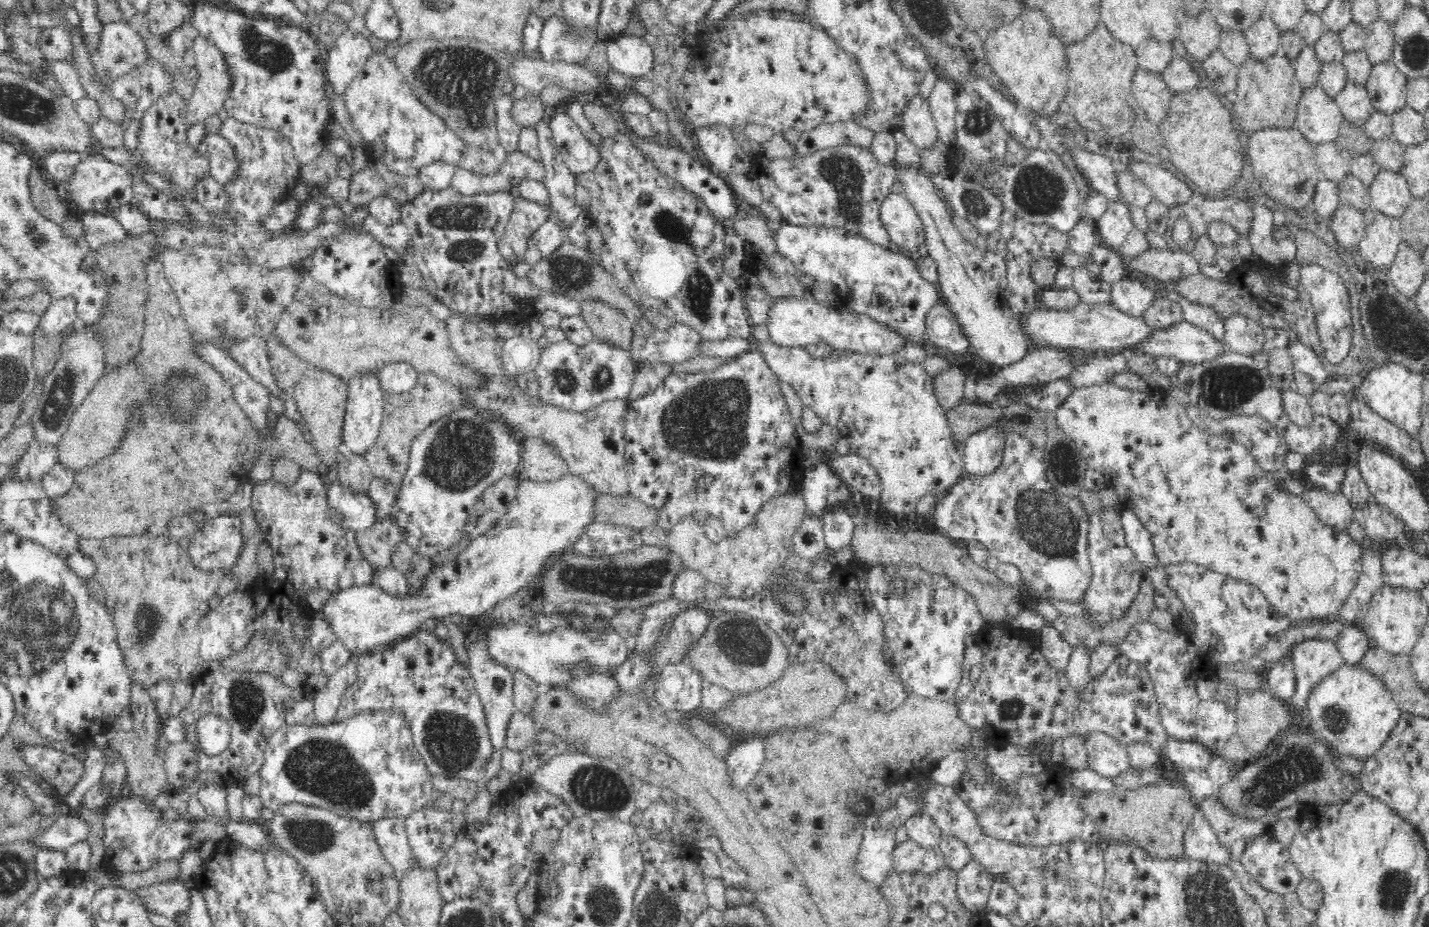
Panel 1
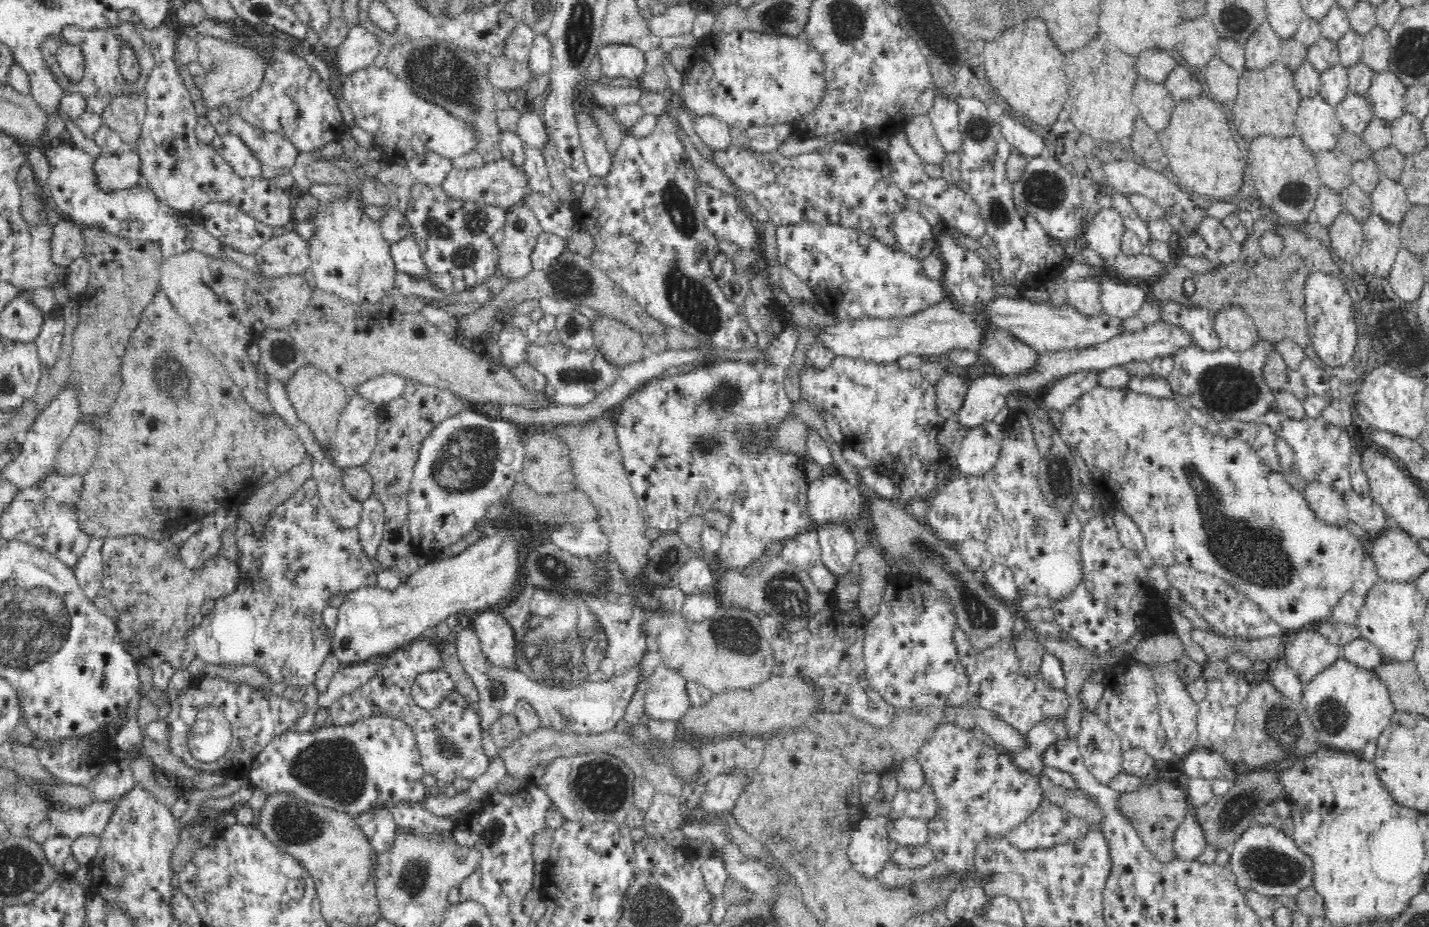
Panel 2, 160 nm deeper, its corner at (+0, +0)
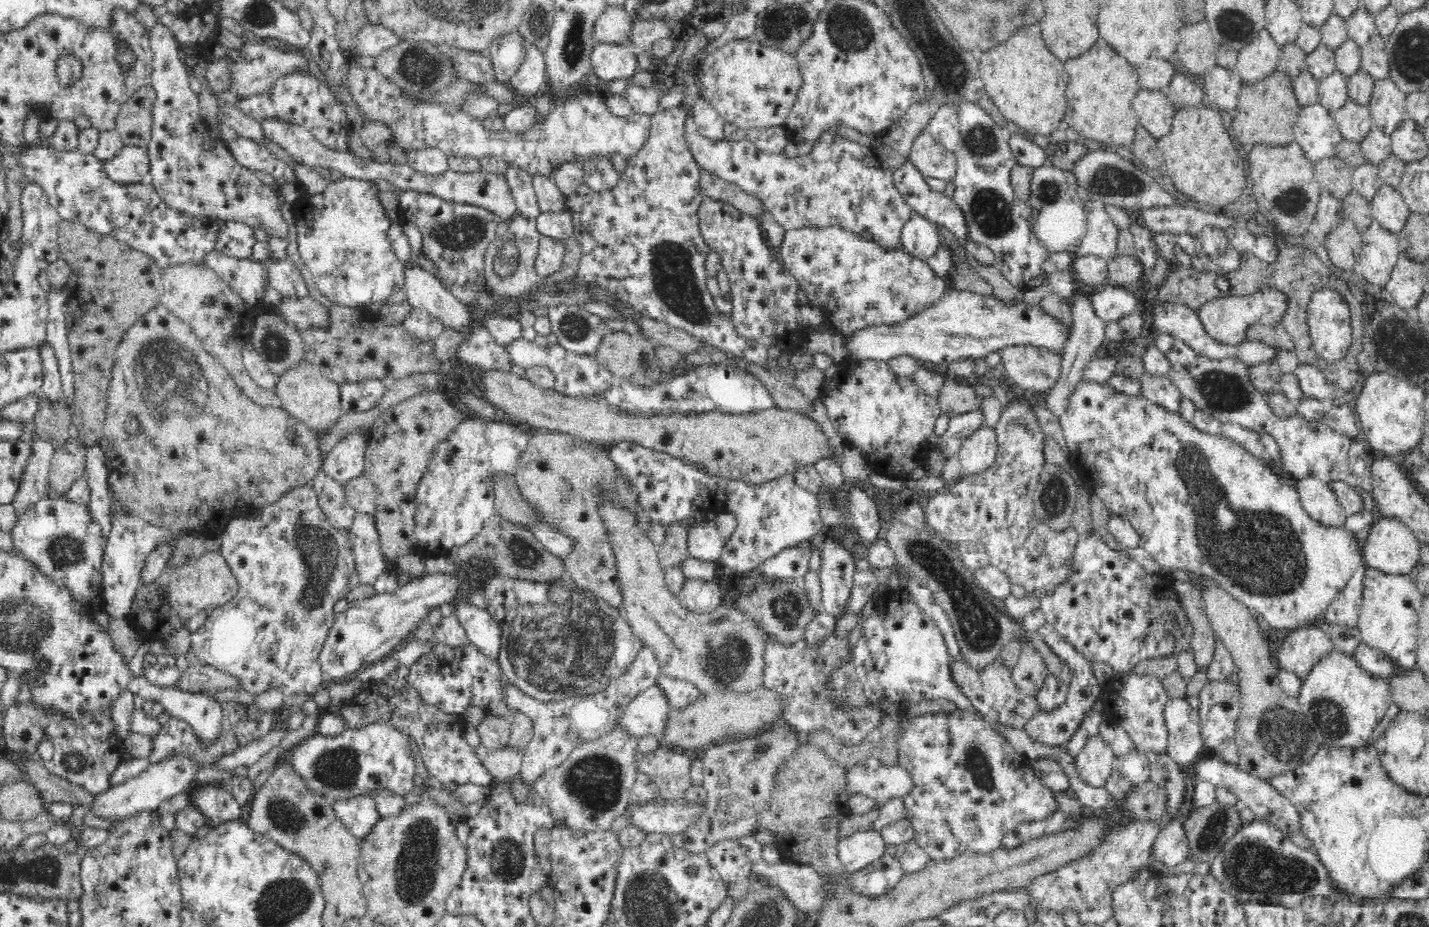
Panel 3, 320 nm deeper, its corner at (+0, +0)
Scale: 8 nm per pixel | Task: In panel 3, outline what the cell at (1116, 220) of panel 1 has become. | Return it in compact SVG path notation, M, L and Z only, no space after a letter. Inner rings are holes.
M1092 209L1087 213L1087 229L1073 255L1096 255L1107 262L1116 256L1118 226L1106 210Z

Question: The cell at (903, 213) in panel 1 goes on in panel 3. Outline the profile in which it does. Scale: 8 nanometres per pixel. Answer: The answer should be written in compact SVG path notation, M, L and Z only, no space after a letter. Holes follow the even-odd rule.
M913 214L901 228L899 247L923 261L930 258L942 244L937 225L920 214Z

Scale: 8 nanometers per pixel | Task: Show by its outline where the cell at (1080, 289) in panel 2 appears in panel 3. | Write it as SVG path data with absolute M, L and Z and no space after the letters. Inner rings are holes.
M1076 292L1070 302L1073 316L1071 326L1073 334L1070 336L1071 340L1065 352L1062 352L1061 355L1062 360L1058 380L1056 380L1056 384L1045 396L1047 408L1056 416L1060 416L1069 407L1070 395L1073 394L1074 388L1082 381L1082 373L1085 366L1099 353L1105 343L1104 328L1106 328L1107 321L1101 319L1098 313L1096 313L1096 309L1092 305L1091 296L1082 294L1082 292Z

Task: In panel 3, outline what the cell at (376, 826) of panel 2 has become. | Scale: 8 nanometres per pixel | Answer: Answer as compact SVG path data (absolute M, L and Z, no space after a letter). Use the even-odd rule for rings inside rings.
M358 796L334 803L333 808L338 819L349 828L359 839L370 836L378 820L383 817L376 809L374 797Z

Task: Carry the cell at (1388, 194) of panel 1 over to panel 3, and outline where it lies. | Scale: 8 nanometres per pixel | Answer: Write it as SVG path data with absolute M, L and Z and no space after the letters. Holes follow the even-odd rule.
M1385 184L1372 198L1371 209L1373 219L1385 229L1396 233L1402 230L1411 212L1397 188Z

